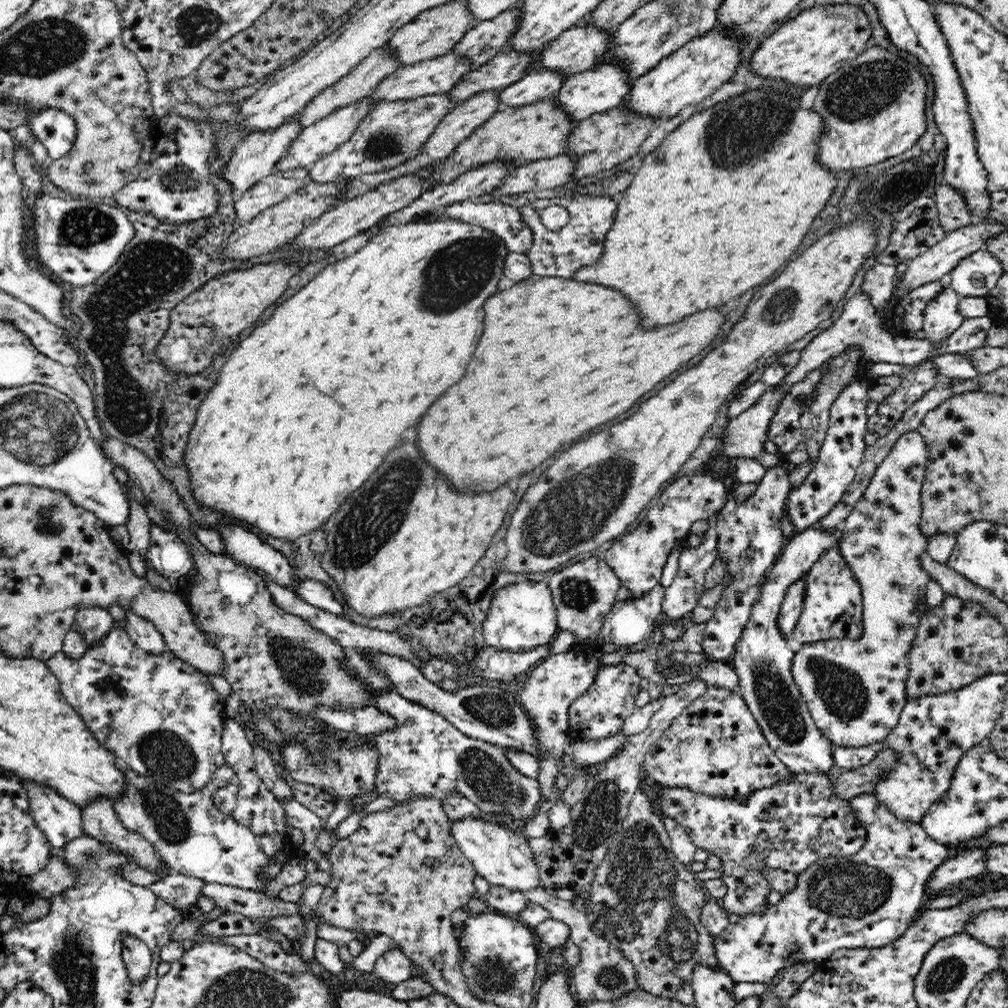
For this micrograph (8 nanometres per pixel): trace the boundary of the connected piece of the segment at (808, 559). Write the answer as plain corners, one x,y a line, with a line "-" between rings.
812,528
801,533
795,532
787,539
776,563
766,572
765,582
761,585
761,596
754,604
752,614
735,643
734,654
727,661
738,674
738,693
757,719
770,748
794,773
830,773
834,746
816,726
799,686
793,679
791,668
795,653
788,649
787,640
777,625
777,618
786,590
791,584
803,578
814,563
841,542
834,540
835,531
836,529
822,531

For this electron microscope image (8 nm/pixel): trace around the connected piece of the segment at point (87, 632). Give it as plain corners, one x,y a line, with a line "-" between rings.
88,607
82,608
74,616
73,626
76,629
86,645
92,646
99,643
102,637
105,637
113,629
114,618
108,613
108,608

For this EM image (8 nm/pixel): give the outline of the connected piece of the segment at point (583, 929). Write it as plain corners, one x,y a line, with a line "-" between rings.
541,886
524,892
525,897
545,908
554,919
561,918
570,929
569,940
580,950
580,961
570,971
572,992
576,1001
584,1006
588,1002
612,1002
624,998
628,993
634,993
640,988
637,983
637,971
628,958
624,958
621,950
610,944
604,937
596,935
590,929
583,908
576,908
573,901
562,900
550,896

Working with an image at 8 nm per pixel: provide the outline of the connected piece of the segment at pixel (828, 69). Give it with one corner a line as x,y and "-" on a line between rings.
816,4
788,19
770,38
766,38
766,42
754,50
750,67
758,77
785,80
787,84
798,86
799,92
803,93
840,70
847,61
862,54
870,36
870,19
860,6

